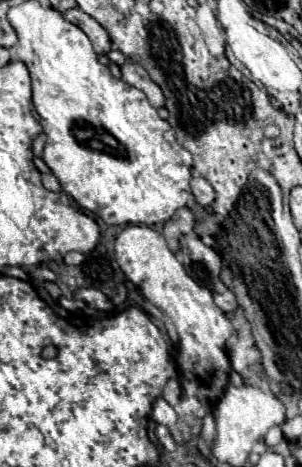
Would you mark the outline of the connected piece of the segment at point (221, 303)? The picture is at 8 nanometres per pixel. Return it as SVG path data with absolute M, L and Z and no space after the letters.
M226 290L224 294L216 294L214 298L216 298L218 308L222 308L222 312L234 312L236 306L238 306L236 304L236 298L234 298L234 294L230 290Z

